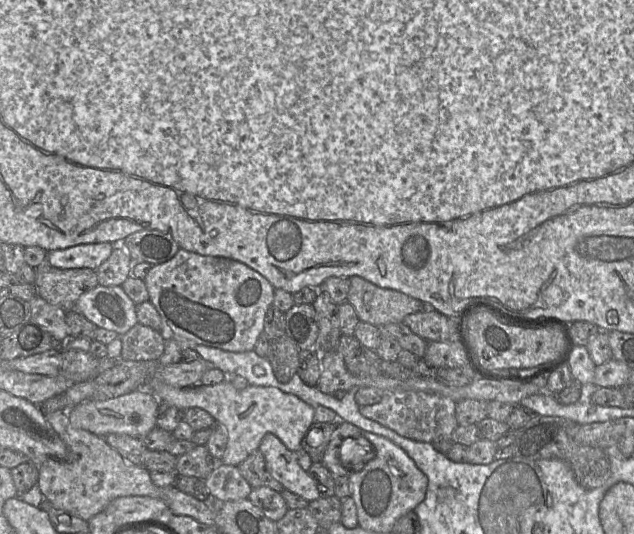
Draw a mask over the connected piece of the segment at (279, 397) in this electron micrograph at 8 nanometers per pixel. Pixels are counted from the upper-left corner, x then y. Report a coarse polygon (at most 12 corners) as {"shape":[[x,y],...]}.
{"shape":[[272,386],[145,388],[181,411],[201,408],[228,442],[216,461],[238,466],[274,434],[301,447],[313,406]]}

